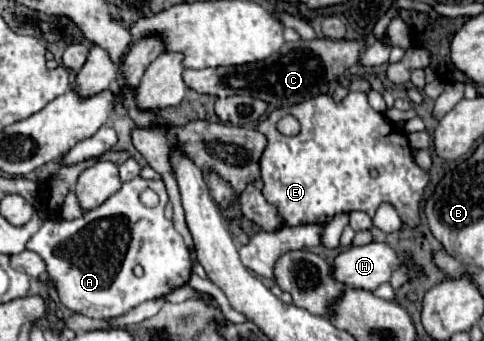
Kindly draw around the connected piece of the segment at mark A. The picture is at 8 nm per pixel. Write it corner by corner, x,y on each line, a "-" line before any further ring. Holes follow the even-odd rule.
138,176
132,182
122,184
122,188
102,206
84,212
84,216
76,220
46,220
28,242
28,250
44,260
46,274
54,282
60,302
66,308
88,318
122,316
146,300
162,298
174,288
184,286
192,274
190,250
174,230
172,222
116,222
166,220
166,202
168,194
162,180
142,180
-
146,188
152,188
160,196
156,208
146,208
140,202
140,194
-
136,264
144,268
142,278
132,272

